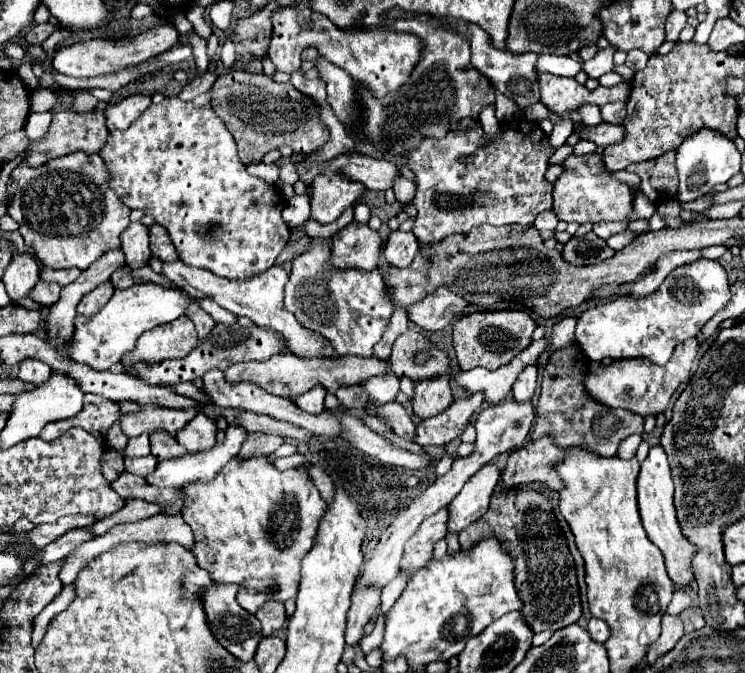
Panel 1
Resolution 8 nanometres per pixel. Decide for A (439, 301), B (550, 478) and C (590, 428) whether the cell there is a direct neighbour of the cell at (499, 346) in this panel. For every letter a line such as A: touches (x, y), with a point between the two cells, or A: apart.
A: touches (456, 317)
B: apart
C: apart

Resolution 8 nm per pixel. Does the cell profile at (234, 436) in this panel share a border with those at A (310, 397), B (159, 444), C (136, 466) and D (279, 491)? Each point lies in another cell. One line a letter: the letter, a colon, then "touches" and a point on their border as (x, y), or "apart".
A: apart
B: touches (172, 457)
C: touches (153, 472)
D: touches (214, 477)

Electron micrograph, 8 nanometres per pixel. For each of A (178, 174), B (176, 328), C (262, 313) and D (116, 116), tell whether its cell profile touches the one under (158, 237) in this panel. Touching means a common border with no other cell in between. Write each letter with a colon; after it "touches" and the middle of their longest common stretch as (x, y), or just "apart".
A: touches (169, 237)
B: apart
C: touches (170, 261)
D: apart

